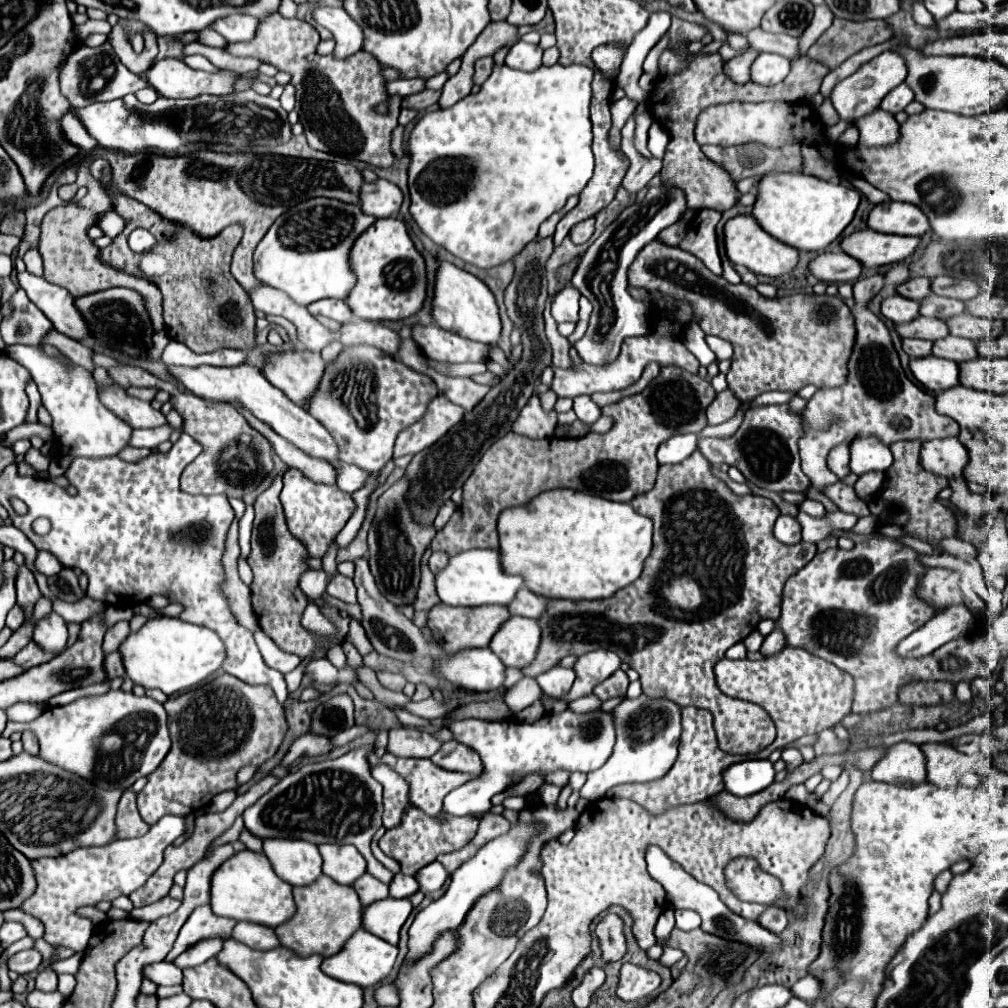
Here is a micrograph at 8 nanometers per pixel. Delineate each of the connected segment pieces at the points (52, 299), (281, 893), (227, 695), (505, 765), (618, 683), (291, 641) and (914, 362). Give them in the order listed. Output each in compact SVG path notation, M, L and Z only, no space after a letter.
M29 271L17 273L19 287L27 293L27 297L47 315L47 319L53 323L53 327L77 341L83 341L89 337L87 323L83 317L79 317L79 309L75 309L75 299L67 289L49 283L45 277L31 275Z
M243 849L229 857L211 877L211 909L215 915L229 917L235 921L253 921L267 927L277 927L285 923L295 913L295 901L291 885L281 881L271 863L263 853Z
M219 675L187 693L181 693L177 697L169 697L165 701L165 711L169 715L169 735L173 741L171 751L167 753L165 761L149 775L149 783L145 789L137 795L137 809L145 823L153 825L165 815L189 815L197 813L201 809L207 809L211 799L217 793L223 791L237 791L237 773L245 765L261 767L265 761L269 761L279 745L283 743L283 719L285 711L283 705L279 705L275 693L271 687L265 685L249 685L239 681L233 675Z
M565 709L563 713L545 713L535 723L521 723L517 719L505 719L505 721L461 719L453 721L449 725L449 731L453 733L455 741L475 749L481 755L485 767L483 777L453 789L443 799L441 813L455 817L491 809L491 797L507 789L515 781L517 773L521 773L523 777L529 773L539 773L545 777L547 773L557 769L581 771L581 773L599 769L611 757L611 749L615 745L613 719L605 711L579 715Z
M617 671L613 673L609 679L605 679L603 683L599 683L595 687L595 695L601 699L601 701L607 701L611 697L625 697L627 693L627 687L629 687L629 679L625 675L625 671Z
M277 477L273 485L265 493L261 493L255 501L251 553L247 557L247 563L253 571L253 583L249 585L251 603L263 633L271 637L281 651L307 657L313 649L317 649L321 643L327 641L317 639L313 633L301 627L301 613L309 603L305 593L299 589L299 577L303 571L307 571L307 565L303 561L303 557L307 557L307 549L287 529L283 507L279 501L281 487L283 487L281 477Z
M929 355L921 359L911 359L909 369L915 375L915 379L933 393L941 393L957 385L959 369L955 361L947 361L947 359Z

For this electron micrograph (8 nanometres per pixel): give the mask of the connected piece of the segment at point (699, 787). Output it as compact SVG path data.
M684 707L681 709L682 733L679 742L679 757L671 771L649 783L627 783L617 785L607 791L607 797L623 797L639 803L643 809L647 809L651 815L659 815L667 809L687 805L687 803L699 803L705 801L717 793L723 791L721 773L727 769L727 765L745 761L745 755L729 755L723 753L717 745L715 729L713 729L713 717L709 711L697 709L697 707Z

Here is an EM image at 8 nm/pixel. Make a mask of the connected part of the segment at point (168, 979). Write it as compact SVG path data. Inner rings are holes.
M161 961L161 963L151 963L143 967L143 977L153 981L155 985L181 985L183 973L179 967L175 967L169 961Z

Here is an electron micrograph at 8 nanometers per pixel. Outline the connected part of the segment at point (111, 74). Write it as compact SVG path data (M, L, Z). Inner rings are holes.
M105 41L101 47L95 47L95 49L91 49L87 45L77 47L75 53L71 53L71 57L67 57L67 61L63 63L63 69L59 71L59 83L61 83L61 93L67 97L67 101L73 107L85 107L85 105L91 105L97 101L115 101L119 97L125 97L127 93L135 93L135 91L149 86L145 79L131 73L117 59L109 41ZM95 77L101 81L99 87L91 85L91 81Z

